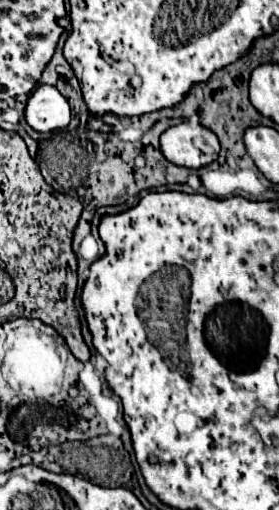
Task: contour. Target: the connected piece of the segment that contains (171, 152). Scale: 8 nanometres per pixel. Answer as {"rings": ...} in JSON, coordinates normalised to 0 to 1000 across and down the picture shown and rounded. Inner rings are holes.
{"rings":[[[642,241],[606,249],[577,265],[577,300],[584,308],[642,327],[720,331],[749,320],[778,316],[792,284],[763,257],[706,245],[685,249],[677,241]]]}

